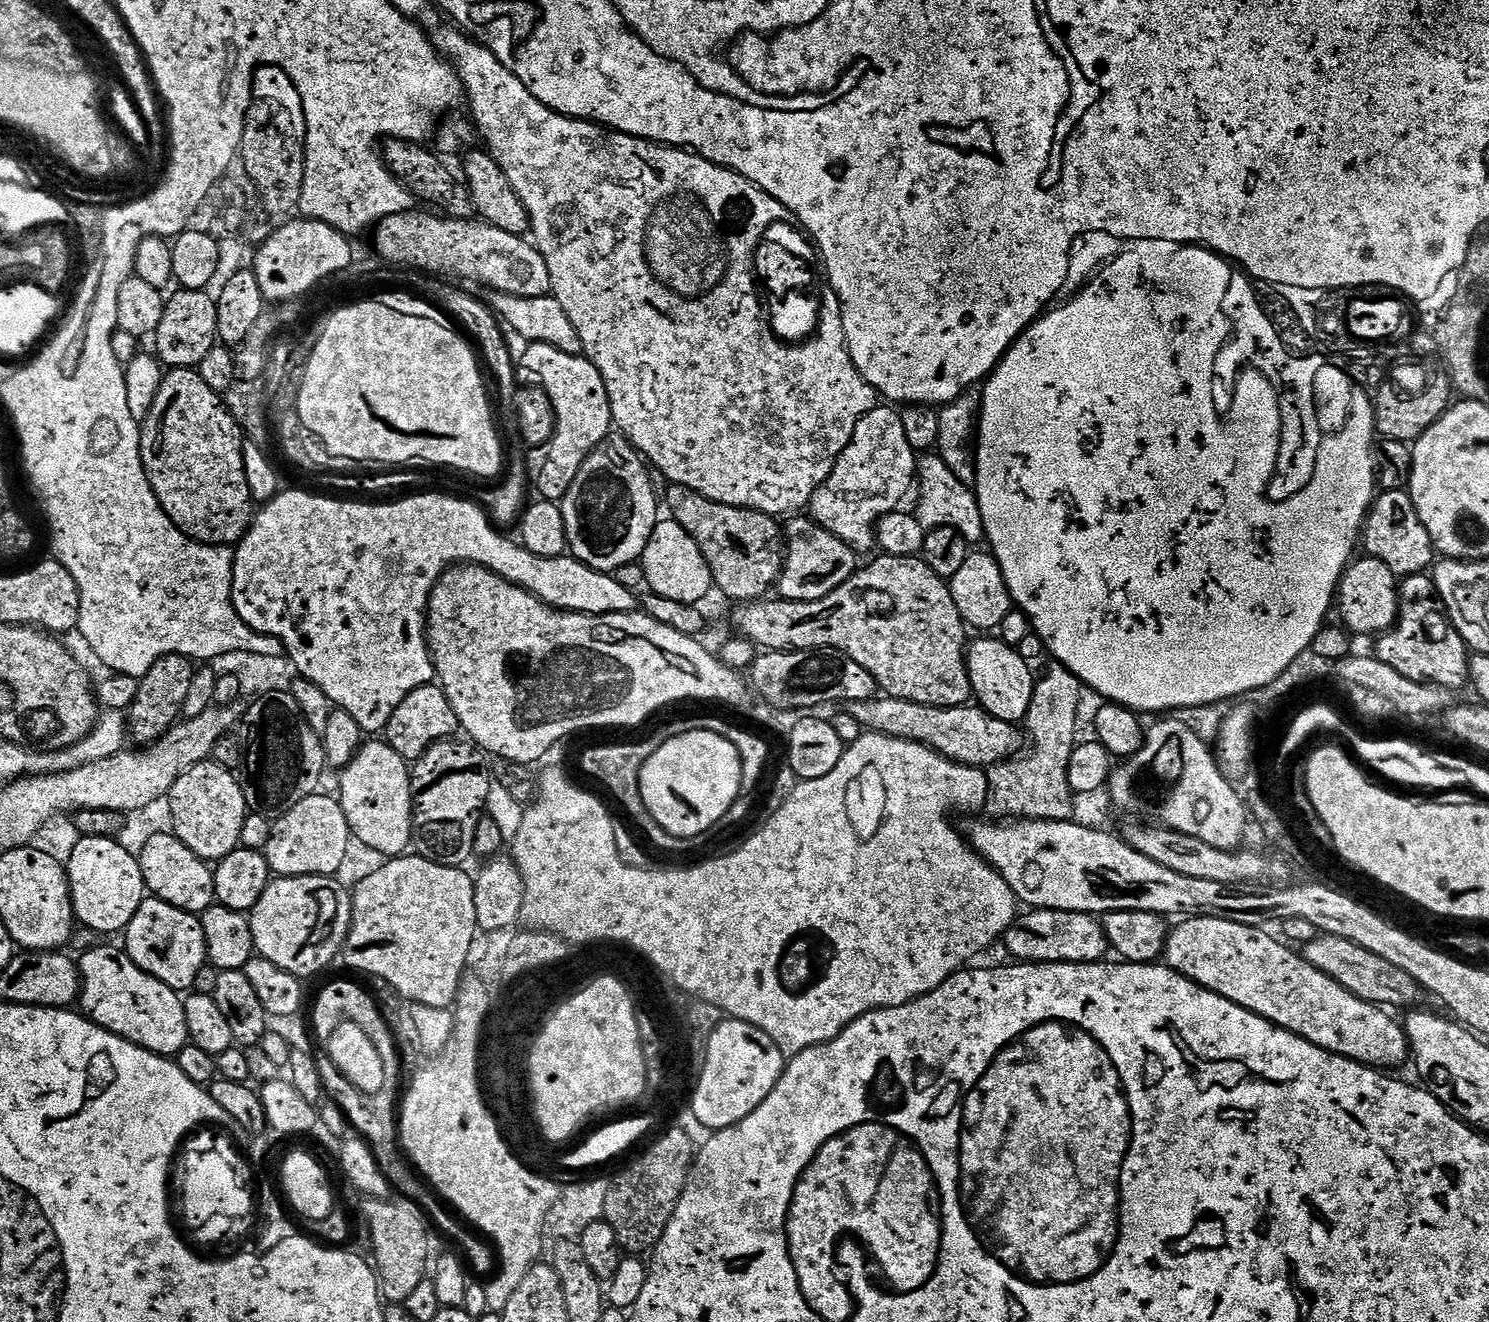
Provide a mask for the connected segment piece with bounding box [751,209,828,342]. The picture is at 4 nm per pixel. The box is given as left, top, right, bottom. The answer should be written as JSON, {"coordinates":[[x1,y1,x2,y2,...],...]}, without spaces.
{"coordinates":[[784,209,783,215,779,218,772,219,769,224,764,224,764,231,760,233,760,244,754,245,754,250,751,251,752,264,760,264,760,268,756,268,756,272,760,272,760,276,756,276,756,283,762,294,765,295,765,312,774,312,774,304,780,304,776,300,784,300,788,296,780,296,780,292,804,292,804,300,815,300,818,302,818,310,814,312,814,322,808,329,801,331,805,341,814,342,816,337,816,329,822,326,824,315,826,312,825,305,820,303,825,301,825,296,828,296,828,288,826,280,820,272,814,273,812,276,806,274,804,264,802,262,814,262,816,260,798,260,796,254,808,254,811,248,814,247,811,239,804,235,800,242,776,242,770,234,772,228,794,228,797,234,803,231,801,224,798,222,798,214,792,213,790,210]]}

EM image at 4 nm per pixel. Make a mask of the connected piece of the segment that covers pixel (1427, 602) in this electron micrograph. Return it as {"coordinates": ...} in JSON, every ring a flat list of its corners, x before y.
{"coordinates":[[1431,575,1405,576,1399,581,1398,591,1400,594,1399,615,1395,624,1383,633,1376,644,1374,656,1386,666,1397,671,1400,676,1423,686,1435,686,1437,689,1453,690,1460,688,1470,680,1470,649,1460,636,1451,620,1448,619,1441,601,1437,599,1438,592,1434,587]]}

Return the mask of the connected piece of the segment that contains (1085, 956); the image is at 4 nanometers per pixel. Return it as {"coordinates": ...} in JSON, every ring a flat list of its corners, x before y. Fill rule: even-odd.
{"coordinates":[[1032,910,1029,916,1008,929,1002,937,1002,944,1008,947,1012,956,1020,960,1033,960,1033,965,1041,964,1099,964,1109,955,1110,945,1108,935,1104,933,1104,925,1095,915,1078,912,1049,912,1047,910]]}

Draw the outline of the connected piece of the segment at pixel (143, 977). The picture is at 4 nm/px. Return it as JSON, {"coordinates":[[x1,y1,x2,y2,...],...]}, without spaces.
{"coordinates":[[92,948,78,960,83,1011,101,1029,108,1031,109,1028,117,1032,112,1034,125,1041,135,1042,142,1048,148,1044,168,1044,168,1048,176,1048,176,1044,189,1043,184,1000,170,986,143,972,128,957,127,951,117,948]]}

